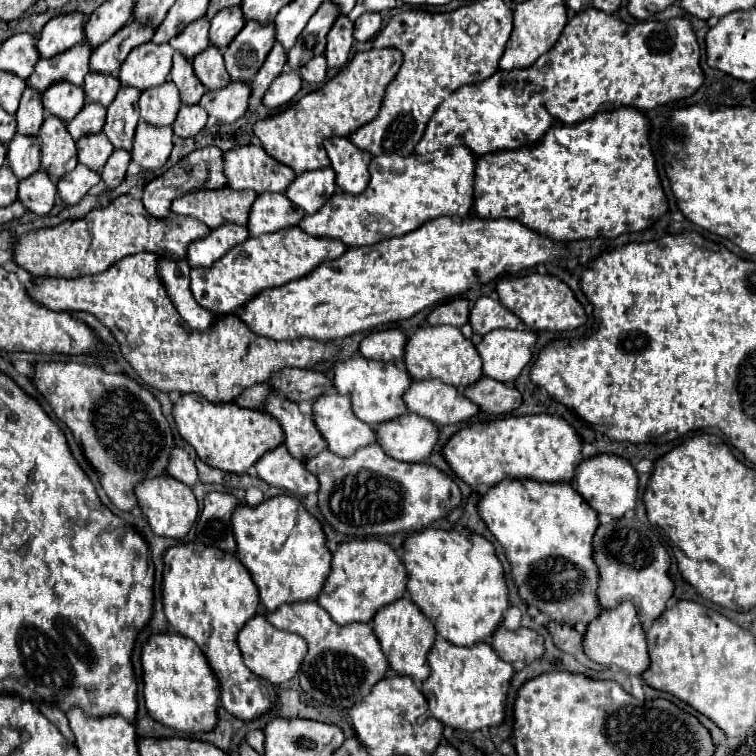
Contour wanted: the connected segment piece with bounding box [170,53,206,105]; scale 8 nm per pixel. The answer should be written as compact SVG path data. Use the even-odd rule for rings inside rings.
M180 53L174 55L170 81L174 81L174 85L178 87L180 99L182 99L184 105L196 105L200 101L200 97L206 93L204 85L194 75L194 69L192 69L190 61L186 57L182 57Z

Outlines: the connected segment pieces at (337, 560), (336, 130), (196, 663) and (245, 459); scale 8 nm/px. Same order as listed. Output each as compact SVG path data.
M354 539L340 543L332 553L332 573L318 595L318 605L322 605L338 625L356 621L370 623L380 607L404 597L406 585L408 573L392 545L380 539Z
M392 47L356 53L352 61L324 87L308 93L286 111L258 121L254 125L254 135L262 141L262 147L268 155L292 167L296 175L330 167L328 155L324 151L324 139L334 135L348 137L380 113L386 87L390 81L394 81L402 65L402 57L404 55Z
M162 633L150 637L142 649L144 667L144 699L152 719L180 733L210 733L218 725L220 685L204 661L200 647L178 633Z
M196 393L182 395L180 401L174 403L174 419L178 433L194 447L202 461L216 469L238 475L254 467L256 459L260 459L270 449L284 445L284 431L274 417L268 417L268 413L256 409L240 409L236 403L214 405Z

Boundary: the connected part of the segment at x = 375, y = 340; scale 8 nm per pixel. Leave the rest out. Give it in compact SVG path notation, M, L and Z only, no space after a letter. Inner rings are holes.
M384 329L370 333L360 343L360 353L366 359L378 359L378 361L390 361L390 363L402 363L404 361L404 345L408 337L404 329Z

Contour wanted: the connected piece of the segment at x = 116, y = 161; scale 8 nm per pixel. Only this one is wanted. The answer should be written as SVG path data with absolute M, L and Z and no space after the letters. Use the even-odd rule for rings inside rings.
M114 151L110 155L104 169L100 171L100 177L102 177L102 181L106 183L108 189L114 189L122 183L124 173L128 169L128 163L130 163L130 153L128 151Z

